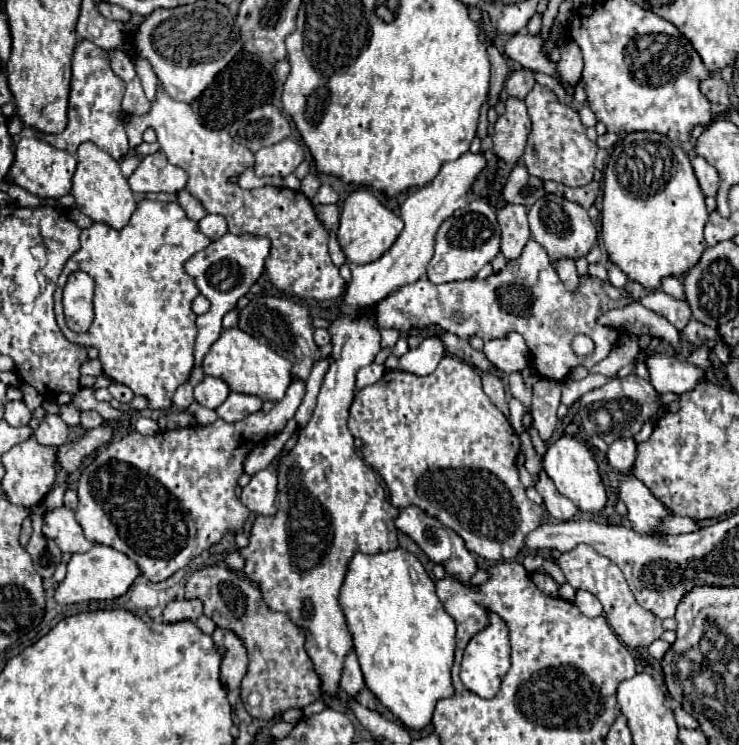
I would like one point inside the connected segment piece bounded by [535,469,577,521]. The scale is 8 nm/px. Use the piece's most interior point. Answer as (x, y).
(558, 505)

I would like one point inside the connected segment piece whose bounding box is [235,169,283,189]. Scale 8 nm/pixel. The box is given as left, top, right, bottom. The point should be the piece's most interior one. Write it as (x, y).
(248, 180)

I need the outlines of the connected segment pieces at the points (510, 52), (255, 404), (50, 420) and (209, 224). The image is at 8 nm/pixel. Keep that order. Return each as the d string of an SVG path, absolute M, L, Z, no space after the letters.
M527 31L515 33L507 43L505 43L505 53L513 61L521 63L523 67L531 71L541 71L547 75L555 75L555 63L545 59L541 53L541 37L539 35L529 35Z
M229 393L229 397L225 399L225 403L221 403L219 409L215 409L215 413L227 421L227 423L237 423L243 417L257 413L261 409L263 401L259 397L253 395L243 395L243 393Z
M59 415L43 417L39 427L35 429L35 439L41 445L59 447L59 445L63 445L67 441L67 425L63 423L63 419Z
M207 215L197 225L199 225L199 231L205 233L211 241L215 241L227 233L227 223L221 215Z

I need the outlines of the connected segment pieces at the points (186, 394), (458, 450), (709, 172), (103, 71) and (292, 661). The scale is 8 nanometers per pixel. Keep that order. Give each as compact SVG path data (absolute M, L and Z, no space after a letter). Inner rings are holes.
M183 383L173 395L173 405L177 409L185 409L191 403L193 403L193 387L191 387L191 383Z
M445 355L439 361L437 369L431 375L425 375L425 377L413 375L413 373L405 373L405 371L399 371L399 369L385 371L383 377L377 383L373 383L373 385L369 385L369 387L365 387L363 391L357 393L357 399L351 403L351 409L349 409L349 431L351 431L353 437L361 439L361 455L363 455L365 463L371 465L373 469L377 469L379 475L383 477L383 481L385 481L385 485L389 489L389 499L391 499L393 507L405 509L409 505L415 505L415 507L423 509L427 515L433 515L435 519L439 519L445 527L449 527L455 533L459 533L465 539L467 549L471 553L475 553L475 555L479 555L481 559L495 561L495 563L515 559L515 555L525 545L525 535L541 525L543 509L539 505L535 505L525 495L525 487L523 487L523 483L519 481L519 475L517 475L517 455L519 455L519 449L521 449L519 435L513 431L513 427L507 421L507 417L485 395L485 391L481 387L481 377L475 371L475 367L471 367L469 363L465 363L465 361L457 359L457 357Z
M693 155L691 157L691 165L693 165L695 177L699 181L699 187L701 187L703 195L715 197L717 187L719 187L719 175L717 175L717 171L705 159L701 159L699 155Z
M81 41L75 47L73 55L73 79L71 79L71 95L69 95L69 123L67 129L53 137L41 137L47 143L63 143L63 149L75 153L83 141L95 143L99 149L107 151L113 159L121 159L129 151L129 141L123 129L123 113L121 99L125 93L125 83L111 71L107 53L91 41Z
M219 565L199 569L187 577L185 597L201 599L205 615L209 615L219 627L233 629L243 639L249 655L249 669L241 683L241 699L245 701L249 715L271 721L287 709L303 709L321 699L321 681L303 647L305 633L297 629L285 613L273 613L265 605L259 587L243 573ZM251 693L261 695L261 703L257 707L249 707L247 703Z

